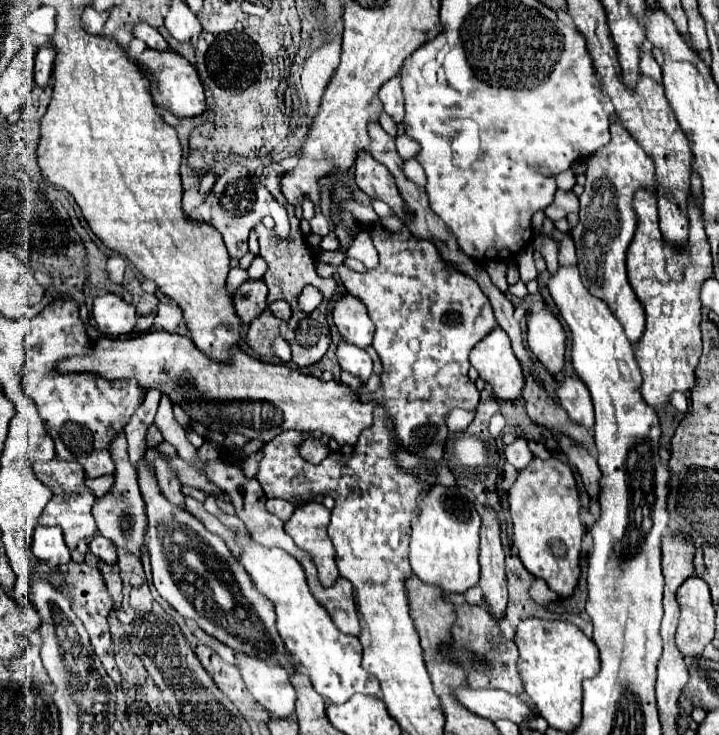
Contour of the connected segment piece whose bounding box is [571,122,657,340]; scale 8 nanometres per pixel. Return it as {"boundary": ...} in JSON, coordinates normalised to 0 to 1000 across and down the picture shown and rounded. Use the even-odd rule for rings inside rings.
{"boundary":[[[864,166],[850,169],[850,193],[833,201],[816,215],[816,248],[805,267],[805,305],[794,310],[797,329],[803,335],[803,362],[808,367],[811,386],[822,400],[841,408],[855,433],[869,446],[875,463],[889,463],[897,449],[897,424],[886,414],[886,403],[872,384],[869,346],[886,310],[886,291],[880,286],[880,264],[886,256],[914,259],[911,223],[900,207],[878,188]]]}

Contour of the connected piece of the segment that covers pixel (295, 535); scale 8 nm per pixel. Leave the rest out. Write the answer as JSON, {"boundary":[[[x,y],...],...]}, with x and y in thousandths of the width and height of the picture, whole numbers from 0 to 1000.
{"boundary":[[[427,683],[413,691],[402,710],[396,710],[396,724],[410,735],[410,740],[435,759],[444,778],[446,797],[458,800],[469,789],[466,746],[455,729],[458,694],[449,686]]]}

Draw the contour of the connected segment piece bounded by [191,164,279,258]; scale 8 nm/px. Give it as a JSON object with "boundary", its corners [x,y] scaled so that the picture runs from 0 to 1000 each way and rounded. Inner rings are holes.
{"boundary":[[[321,223],[307,234],[293,264],[285,269],[285,275],[266,288],[266,297],[271,302],[285,302],[285,305],[293,305],[296,310],[302,310],[313,327],[318,348],[338,351],[344,346],[346,316],[355,310],[355,305],[363,302],[363,297],[371,288],[380,288],[385,283],[388,283],[388,278],[382,275],[382,269],[360,248],[352,245],[349,234],[344,229]]]}

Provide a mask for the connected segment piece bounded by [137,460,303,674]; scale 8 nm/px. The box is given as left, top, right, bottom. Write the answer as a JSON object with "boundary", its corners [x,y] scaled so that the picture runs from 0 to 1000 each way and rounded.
{"boundary":[[[193,626],[193,631],[191,631],[191,650],[193,650],[193,664],[199,672],[202,688],[204,688],[202,743],[210,756],[213,795],[216,795],[218,805],[224,808],[224,814],[232,816],[255,841],[271,844],[280,857],[285,857],[291,865],[302,868],[313,879],[324,882],[327,887],[335,887],[335,890],[344,890],[352,895],[363,895],[363,898],[385,895],[385,903],[391,909],[396,909],[402,917],[421,914],[421,906],[408,898],[408,893],[399,887],[394,871],[385,863],[380,822],[374,816],[369,816],[352,800],[344,778],[335,773],[335,767],[318,751],[316,740],[305,729],[293,727],[277,705],[266,702],[263,697],[257,697],[252,691],[241,691],[241,686],[235,686],[229,680],[229,675],[224,675],[224,667],[218,664],[218,653],[213,648],[213,639],[204,637],[204,631],[199,626]]]}

